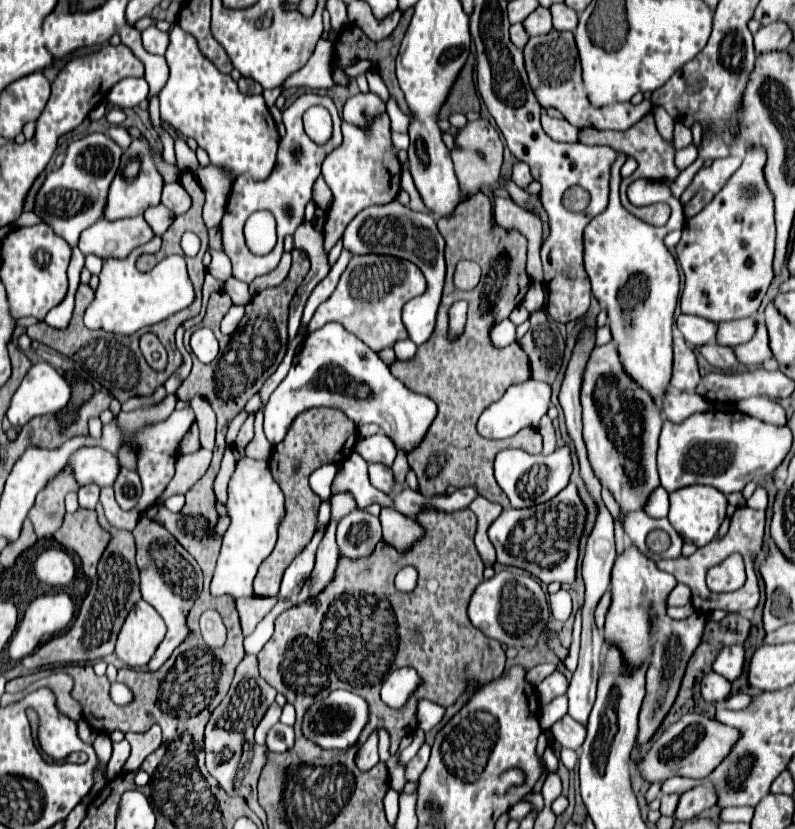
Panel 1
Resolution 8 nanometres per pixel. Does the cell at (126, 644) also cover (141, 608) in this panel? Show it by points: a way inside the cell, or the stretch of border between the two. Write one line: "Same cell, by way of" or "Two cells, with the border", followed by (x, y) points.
Same cell, by way of (135, 623)

